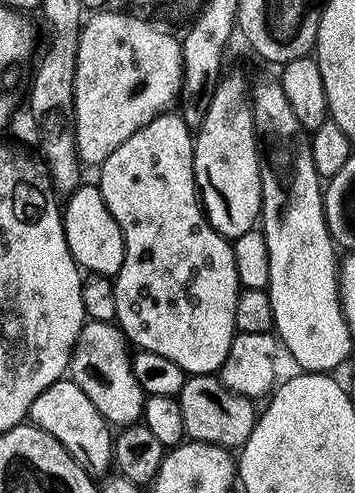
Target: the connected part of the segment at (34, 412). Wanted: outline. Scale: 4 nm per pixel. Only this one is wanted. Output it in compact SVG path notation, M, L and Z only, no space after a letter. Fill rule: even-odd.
M71 378L60 379L42 393L38 393L34 405L28 411L28 419L54 436L79 461L83 471L87 471L93 477L109 474L114 463L113 428L100 416L98 409L94 409L90 397L86 397L86 393L82 393L82 389L78 389L78 385L72 382Z

